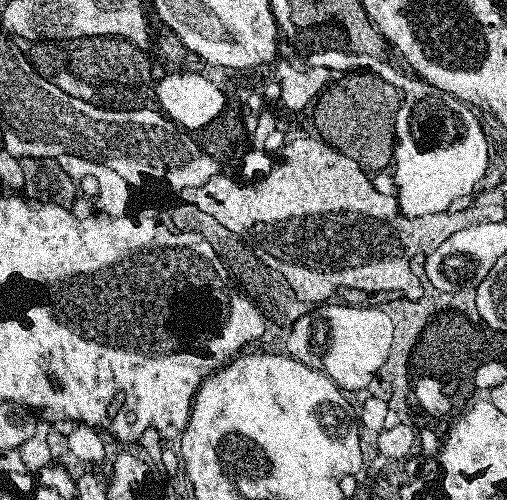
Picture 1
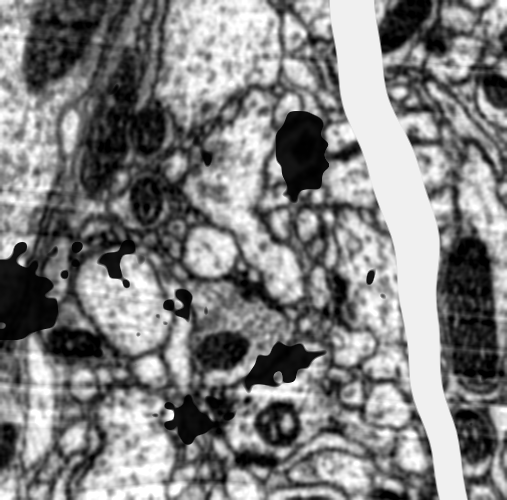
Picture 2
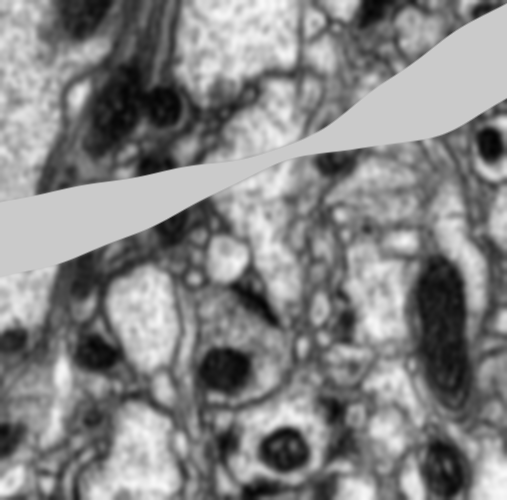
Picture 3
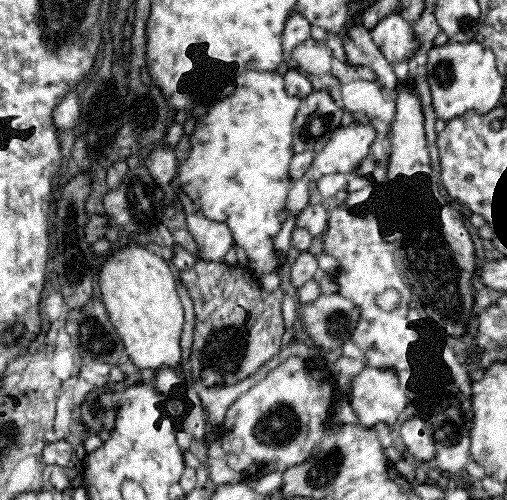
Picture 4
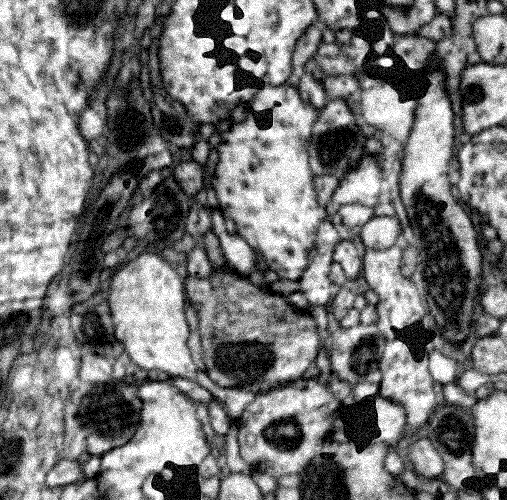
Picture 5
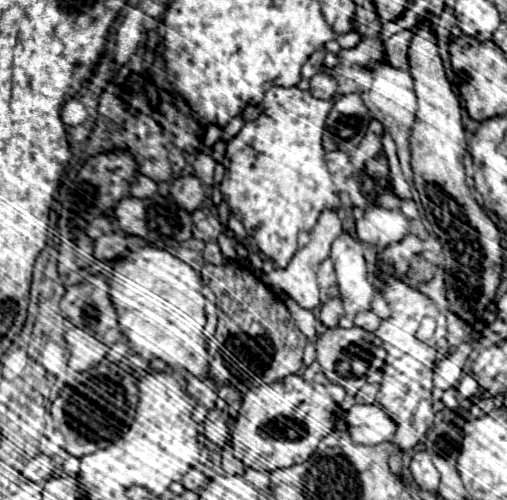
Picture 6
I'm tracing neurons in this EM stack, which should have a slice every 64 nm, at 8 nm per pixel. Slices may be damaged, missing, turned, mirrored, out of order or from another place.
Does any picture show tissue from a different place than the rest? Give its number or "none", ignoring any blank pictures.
1

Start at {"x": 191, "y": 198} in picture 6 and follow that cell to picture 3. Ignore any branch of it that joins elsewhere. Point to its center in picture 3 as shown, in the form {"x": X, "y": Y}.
{"x": 186, "y": 149}

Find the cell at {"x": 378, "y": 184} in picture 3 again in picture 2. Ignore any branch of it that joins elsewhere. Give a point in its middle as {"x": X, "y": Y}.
{"x": 339, "y": 137}

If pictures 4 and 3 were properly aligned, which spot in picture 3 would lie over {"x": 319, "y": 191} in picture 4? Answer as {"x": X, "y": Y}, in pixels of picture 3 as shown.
{"x": 336, "y": 222}

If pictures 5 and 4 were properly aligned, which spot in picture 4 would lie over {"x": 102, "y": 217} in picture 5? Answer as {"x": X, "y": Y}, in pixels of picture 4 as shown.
{"x": 73, "y": 202}

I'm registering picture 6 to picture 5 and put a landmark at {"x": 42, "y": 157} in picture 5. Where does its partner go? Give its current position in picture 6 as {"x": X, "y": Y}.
{"x": 13, "y": 135}

